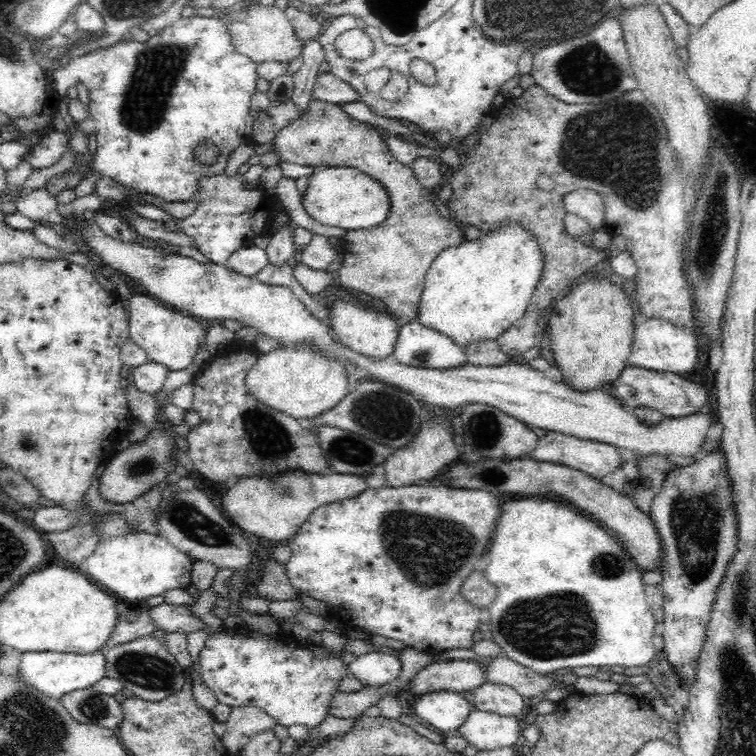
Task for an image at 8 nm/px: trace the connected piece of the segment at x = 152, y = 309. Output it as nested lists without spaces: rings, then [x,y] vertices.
[[[146,294],[130,298],[130,306],[127,307],[130,319],[129,338],[146,351],[148,360],[165,366],[170,372],[184,370],[194,364],[194,358],[204,344],[200,338],[207,335],[206,328],[199,321],[171,306],[160,306],[158,300]]]

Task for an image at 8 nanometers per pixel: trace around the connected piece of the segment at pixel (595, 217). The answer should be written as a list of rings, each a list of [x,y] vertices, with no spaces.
[[[576,189],[572,192],[569,192],[567,195],[564,195],[562,197],[562,202],[565,213],[571,213],[582,218],[590,225],[592,232],[596,232],[602,229],[606,211],[603,200],[597,192],[594,192],[590,189]]]

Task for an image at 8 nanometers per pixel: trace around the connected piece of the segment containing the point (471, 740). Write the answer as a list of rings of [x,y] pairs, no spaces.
[[[478,709],[470,710],[465,721],[453,732],[479,751],[493,751],[512,747],[521,734],[519,719],[512,716],[498,716]]]

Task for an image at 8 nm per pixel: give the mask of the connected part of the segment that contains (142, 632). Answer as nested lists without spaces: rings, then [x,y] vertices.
[[[147,608],[129,610],[124,616],[118,615],[108,640],[99,648],[99,651],[105,654],[116,645],[126,644],[132,640],[138,640],[140,637],[148,636],[154,631],[154,625],[150,622]]]

